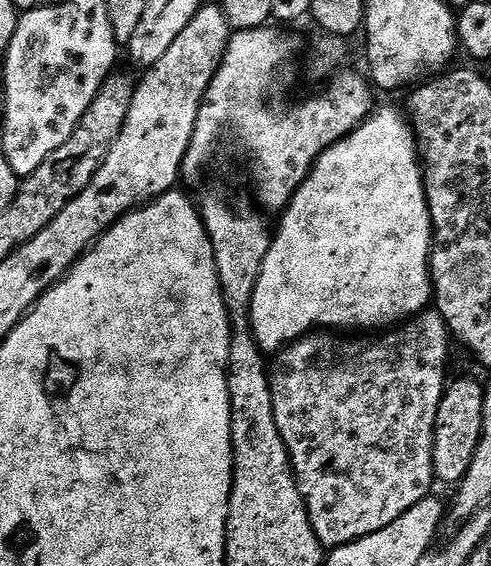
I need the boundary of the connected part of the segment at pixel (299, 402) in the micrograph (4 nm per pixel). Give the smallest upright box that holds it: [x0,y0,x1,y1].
[270,310,450,550]

